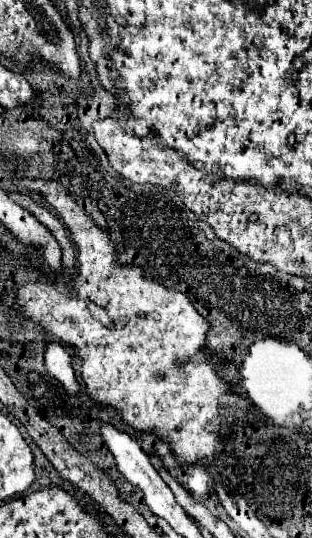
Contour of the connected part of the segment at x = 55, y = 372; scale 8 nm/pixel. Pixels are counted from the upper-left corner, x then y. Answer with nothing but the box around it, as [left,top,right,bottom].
[45,344,81,398]

